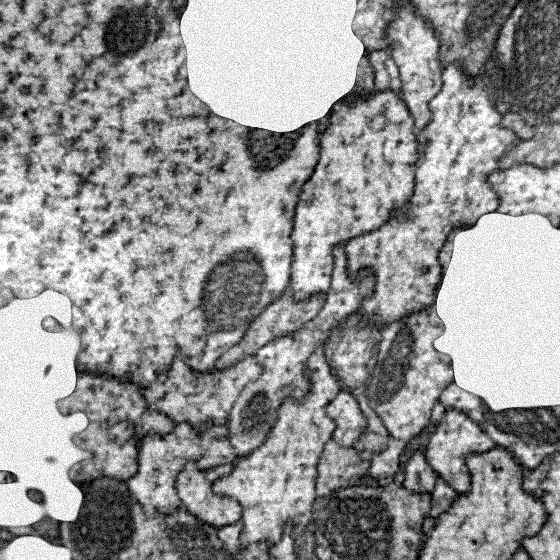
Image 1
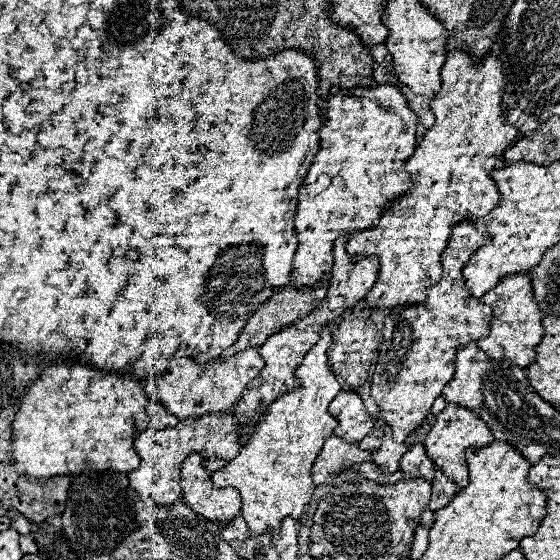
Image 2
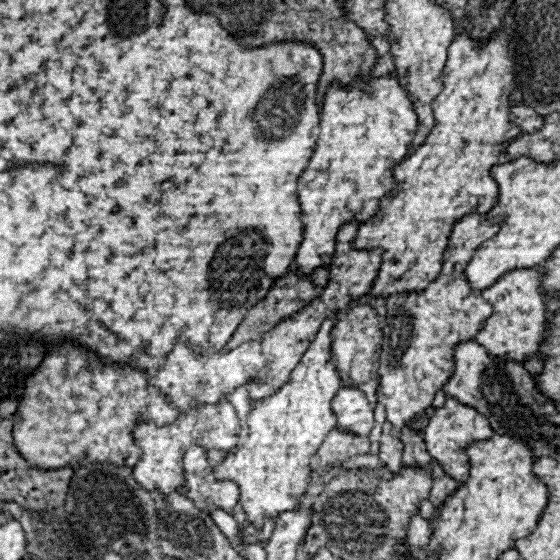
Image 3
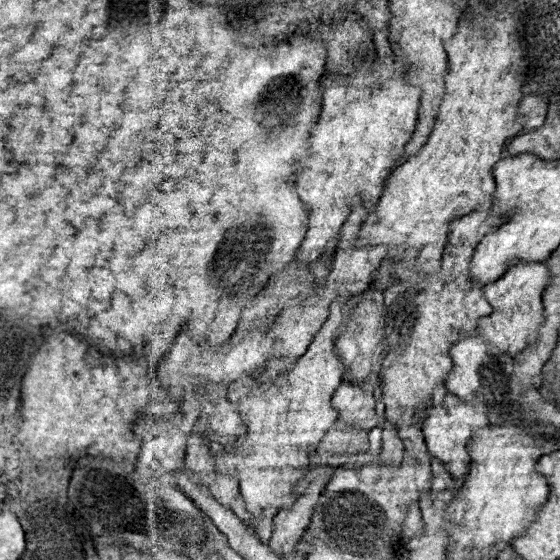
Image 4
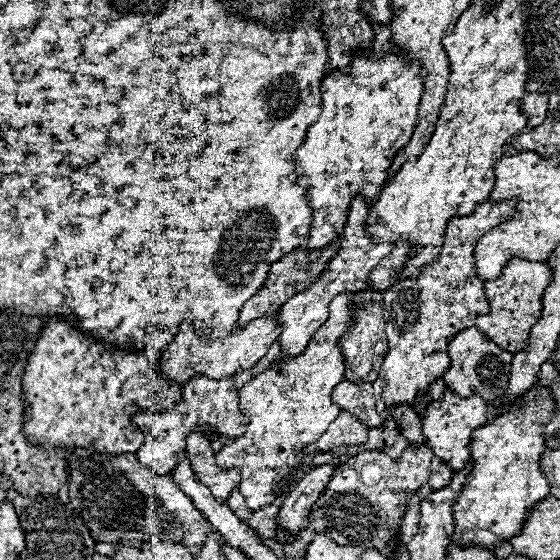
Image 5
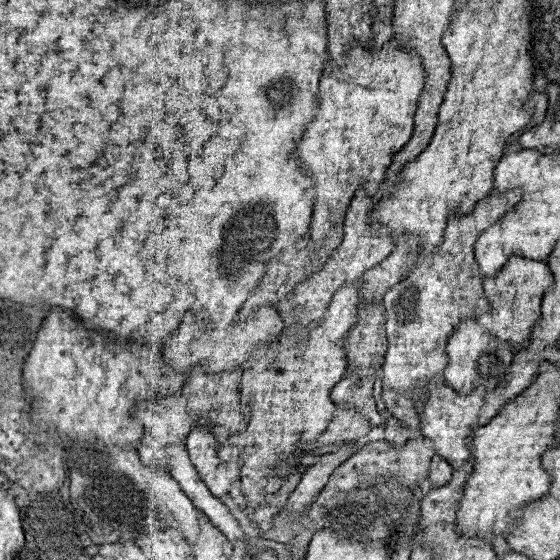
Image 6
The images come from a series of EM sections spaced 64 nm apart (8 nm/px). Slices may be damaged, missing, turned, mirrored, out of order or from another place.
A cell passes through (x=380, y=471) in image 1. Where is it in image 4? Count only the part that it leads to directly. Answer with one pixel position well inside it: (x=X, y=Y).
(x=393, y=450)

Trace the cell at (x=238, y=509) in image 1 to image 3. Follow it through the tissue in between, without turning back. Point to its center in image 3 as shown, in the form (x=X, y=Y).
(x=201, y=487)

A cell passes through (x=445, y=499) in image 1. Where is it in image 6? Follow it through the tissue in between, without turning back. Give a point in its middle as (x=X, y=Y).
(x=441, y=470)

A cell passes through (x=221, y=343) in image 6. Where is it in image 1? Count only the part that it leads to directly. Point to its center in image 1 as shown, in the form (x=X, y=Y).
(x=190, y=397)

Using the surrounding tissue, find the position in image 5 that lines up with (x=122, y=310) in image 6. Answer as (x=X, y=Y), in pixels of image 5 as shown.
(x=122, y=310)

